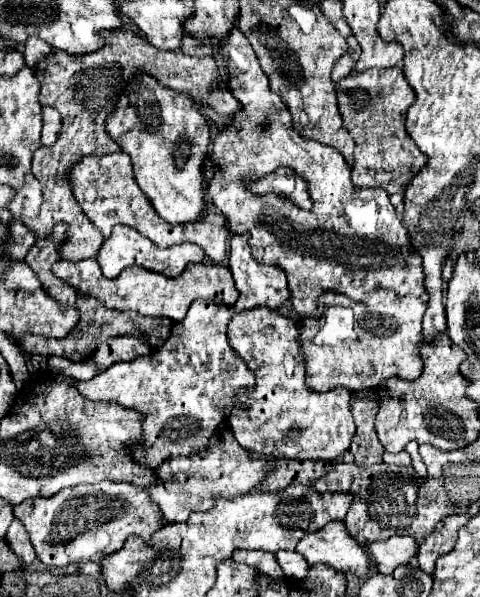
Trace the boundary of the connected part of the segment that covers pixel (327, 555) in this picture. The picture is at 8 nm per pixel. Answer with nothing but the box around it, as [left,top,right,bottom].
[297,520,369,578]

